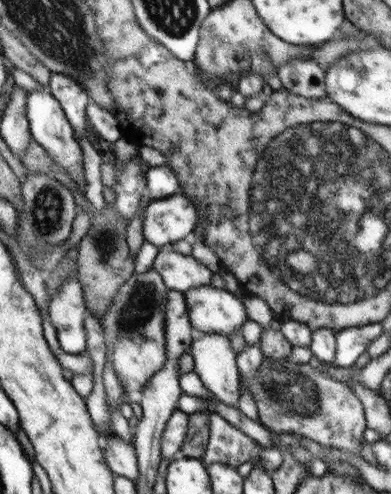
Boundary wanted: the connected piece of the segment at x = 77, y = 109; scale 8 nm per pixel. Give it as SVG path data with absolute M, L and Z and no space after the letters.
M51 72L51 78L47 89L58 100L66 119L85 138L89 133L89 125L86 119L86 106L90 103L88 93L84 86L70 80L70 76Z

